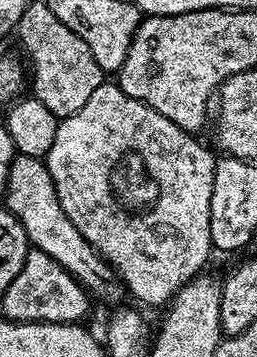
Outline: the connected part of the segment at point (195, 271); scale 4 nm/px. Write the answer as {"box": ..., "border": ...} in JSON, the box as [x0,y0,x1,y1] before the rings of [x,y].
{"box":[44,81,217,307],"border":[[[113,81],[101,83],[99,89],[95,89],[95,93],[91,93],[87,105],[83,105],[83,109],[79,109],[79,113],[58,122],[55,141],[51,145],[48,155],[44,156],[44,160],[51,173],[51,181],[55,185],[59,205],[63,205],[63,213],[67,213],[67,217],[71,217],[75,229],[79,229],[79,233],[83,233],[87,242],[121,276],[128,294],[130,291],[138,299],[138,301],[136,300],[138,304],[150,303],[153,307],[159,306],[160,303],[168,304],[179,289],[183,289],[195,276],[206,270],[205,262],[209,259],[209,251],[214,250],[211,241],[211,189],[213,188],[213,174],[217,168],[217,159],[214,152],[210,151],[190,132],[167,121],[167,117],[163,117],[163,113],[151,109],[143,101],[135,101],[135,97],[127,97],[127,93],[123,93],[123,89]]]}

